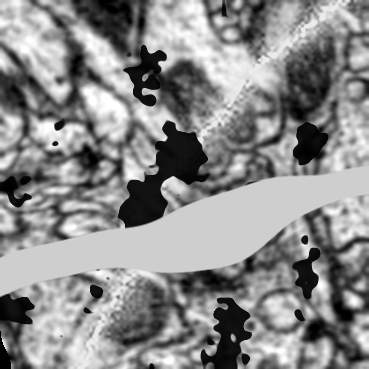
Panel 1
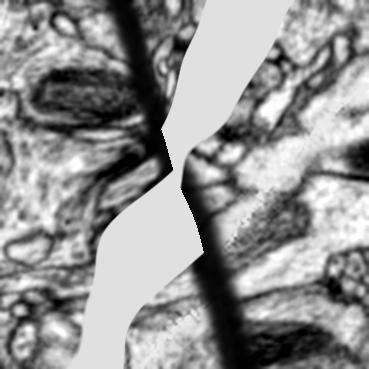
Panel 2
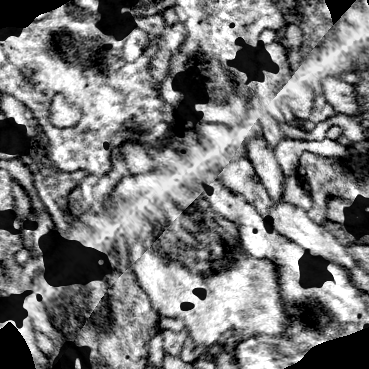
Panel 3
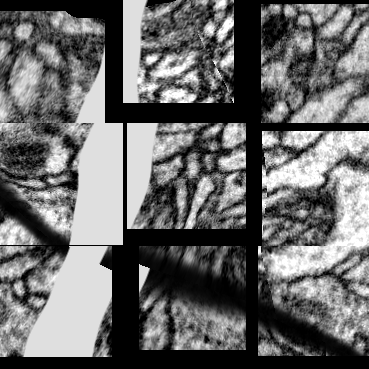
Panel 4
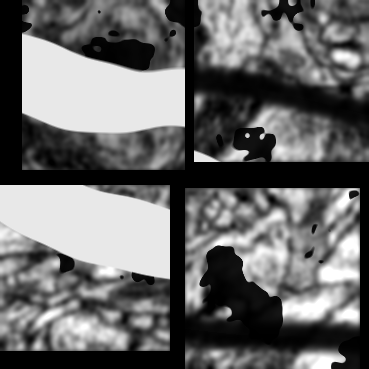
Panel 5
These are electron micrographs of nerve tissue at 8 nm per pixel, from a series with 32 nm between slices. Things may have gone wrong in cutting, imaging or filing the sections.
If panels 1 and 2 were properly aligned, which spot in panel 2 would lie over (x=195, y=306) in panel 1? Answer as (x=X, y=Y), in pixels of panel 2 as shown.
(x=71, y=145)

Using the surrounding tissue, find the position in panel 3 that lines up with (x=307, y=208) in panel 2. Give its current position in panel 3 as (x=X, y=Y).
(x=226, y=266)

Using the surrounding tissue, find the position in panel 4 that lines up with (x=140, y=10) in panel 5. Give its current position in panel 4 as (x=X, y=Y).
(x=311, y=301)

